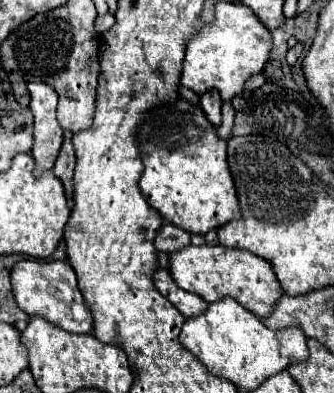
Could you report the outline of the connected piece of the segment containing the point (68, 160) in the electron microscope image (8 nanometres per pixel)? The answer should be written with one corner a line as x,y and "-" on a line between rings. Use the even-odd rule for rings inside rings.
64,141
62,143
62,149
60,149
60,155
58,155
56,165
54,165
52,171
64,183
64,189
66,189
66,197
68,197
70,207
72,207
72,193
74,193
74,185
72,185
74,167
76,167
76,155
74,155
72,141

